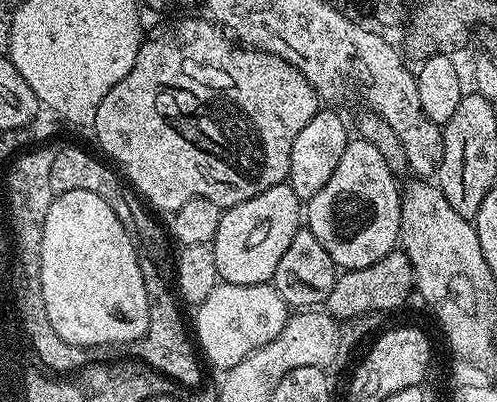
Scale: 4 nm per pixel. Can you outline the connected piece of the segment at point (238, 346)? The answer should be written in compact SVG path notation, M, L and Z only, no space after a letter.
M221 282L215 287L213 294L209 294L209 298L205 298L205 302L198 304L194 312L193 336L197 341L198 351L205 357L208 365L211 363L213 367L219 368L218 370L237 366L237 362L241 362L241 358L245 358L253 350L265 346L265 342L273 342L273 338L277 338L277 334L281 334L289 315L287 303L281 298L281 294L277 294L274 284L270 282L265 284L225 284Z

